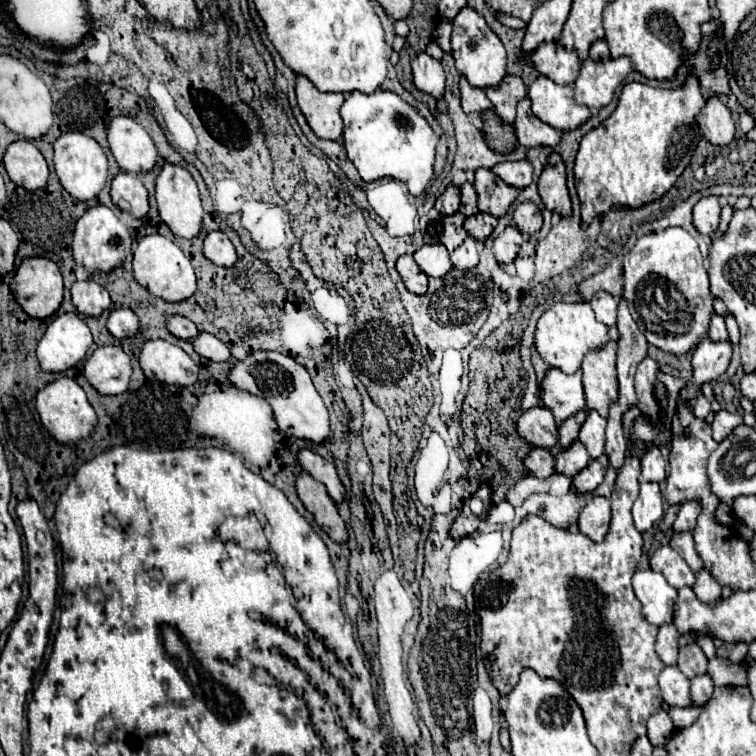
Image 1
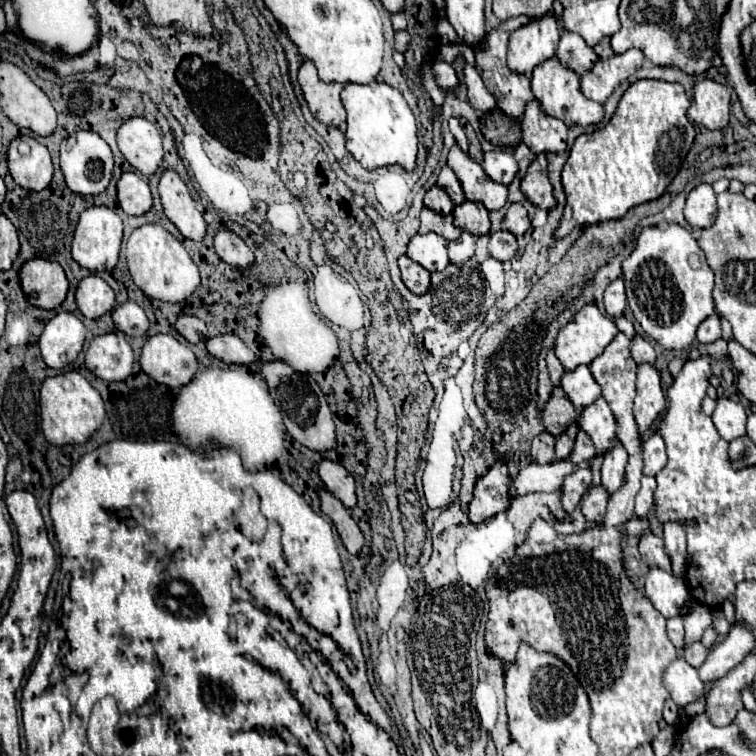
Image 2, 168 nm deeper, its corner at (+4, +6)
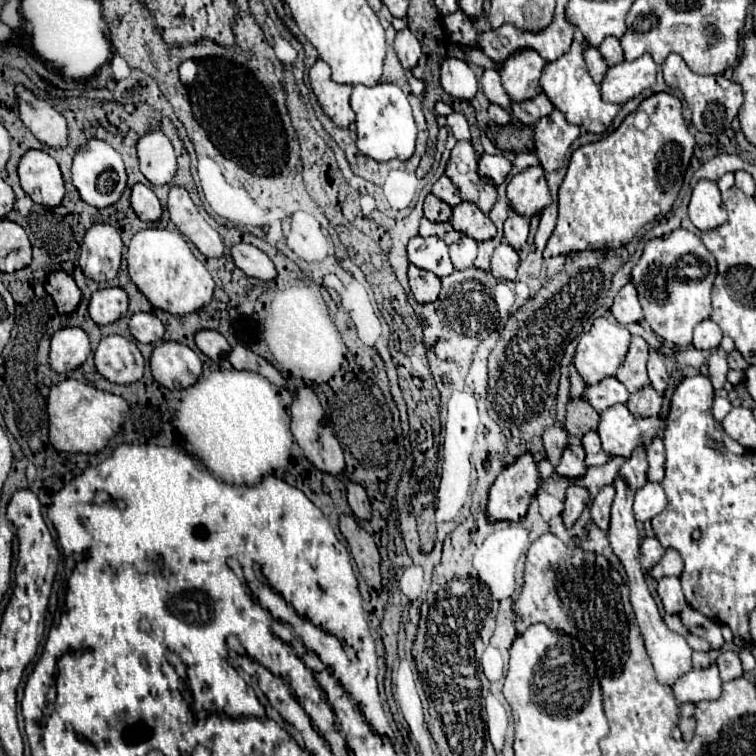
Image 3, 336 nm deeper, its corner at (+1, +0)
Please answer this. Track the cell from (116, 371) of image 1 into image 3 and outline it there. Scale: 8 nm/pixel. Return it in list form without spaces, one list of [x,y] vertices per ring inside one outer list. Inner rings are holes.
[[[107,336],[95,350],[97,372],[115,384],[137,382],[145,372],[145,358],[135,342],[123,336]]]

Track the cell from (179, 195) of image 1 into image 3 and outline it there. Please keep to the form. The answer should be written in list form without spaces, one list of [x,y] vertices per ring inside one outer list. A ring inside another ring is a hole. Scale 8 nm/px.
[[[173,186],[169,192],[169,202],[167,202],[169,214],[173,224],[179,228],[183,236],[187,236],[201,254],[221,258],[225,256],[225,244],[219,236],[217,230],[213,230],[205,218],[201,218],[197,206],[189,198],[189,192],[185,188]]]

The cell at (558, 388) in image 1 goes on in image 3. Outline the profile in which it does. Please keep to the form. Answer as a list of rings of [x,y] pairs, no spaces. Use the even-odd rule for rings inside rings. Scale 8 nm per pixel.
[[[607,378],[595,386],[587,386],[585,392],[585,398],[597,412],[603,412],[615,404],[625,404],[629,396],[629,390],[617,378]]]

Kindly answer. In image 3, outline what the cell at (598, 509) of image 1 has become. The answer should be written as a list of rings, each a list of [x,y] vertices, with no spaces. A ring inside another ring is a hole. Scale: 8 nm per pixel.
[[[603,486],[599,494],[593,498],[591,504],[591,518],[601,530],[609,530],[609,514],[611,514],[611,504],[615,498],[615,488],[613,486]]]

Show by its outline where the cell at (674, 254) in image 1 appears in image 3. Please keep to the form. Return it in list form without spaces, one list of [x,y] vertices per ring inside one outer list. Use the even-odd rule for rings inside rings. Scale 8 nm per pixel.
[[[675,230],[665,238],[649,240],[641,260],[631,272],[643,310],[645,322],[671,346],[689,346],[693,328],[711,316],[711,288],[717,274],[717,262],[703,246],[701,238],[689,230]]]

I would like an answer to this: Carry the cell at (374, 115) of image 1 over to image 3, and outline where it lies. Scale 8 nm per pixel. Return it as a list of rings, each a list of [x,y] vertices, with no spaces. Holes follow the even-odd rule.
[[[379,82],[375,86],[353,86],[351,94],[351,108],[357,114],[357,146],[359,150],[379,162],[387,162],[393,158],[409,160],[415,150],[415,138],[417,138],[417,126],[411,114],[411,106],[407,102],[407,96],[397,84],[391,82]]]

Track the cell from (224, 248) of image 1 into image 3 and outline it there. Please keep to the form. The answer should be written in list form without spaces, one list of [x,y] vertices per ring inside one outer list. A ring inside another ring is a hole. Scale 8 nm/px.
[[[235,244],[231,248],[231,256],[233,256],[235,264],[247,276],[253,276],[259,280],[273,280],[277,276],[277,270],[275,270],[275,264],[271,262],[271,258],[251,244]]]

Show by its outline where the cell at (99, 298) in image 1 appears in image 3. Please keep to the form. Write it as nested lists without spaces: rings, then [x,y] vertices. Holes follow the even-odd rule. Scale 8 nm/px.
[[[103,288],[93,292],[89,314],[97,324],[111,324],[127,314],[129,298],[123,288]]]

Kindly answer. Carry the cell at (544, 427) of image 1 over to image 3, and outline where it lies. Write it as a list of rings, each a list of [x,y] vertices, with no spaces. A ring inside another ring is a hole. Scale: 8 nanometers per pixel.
[[[583,398],[571,400],[567,404],[567,420],[565,420],[565,430],[573,438],[581,438],[583,434],[597,430],[599,424],[599,412]]]

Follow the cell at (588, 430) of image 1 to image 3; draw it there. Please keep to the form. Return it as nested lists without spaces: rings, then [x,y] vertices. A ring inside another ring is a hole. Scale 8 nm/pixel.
[[[617,404],[601,412],[601,422],[597,434],[601,438],[603,450],[611,456],[629,458],[635,448],[649,446],[665,428],[665,418],[649,416],[641,418],[629,412],[625,404]]]

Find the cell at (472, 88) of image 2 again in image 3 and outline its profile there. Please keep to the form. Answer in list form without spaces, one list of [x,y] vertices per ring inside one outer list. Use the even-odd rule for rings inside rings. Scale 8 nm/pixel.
[[[491,104],[491,108],[489,108],[489,118],[491,118],[495,124],[499,124],[499,126],[511,124],[511,116],[509,116],[501,106],[497,106],[497,104]]]

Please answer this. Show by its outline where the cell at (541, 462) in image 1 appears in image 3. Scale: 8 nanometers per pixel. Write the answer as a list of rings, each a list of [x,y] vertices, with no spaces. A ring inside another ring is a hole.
[[[551,426],[547,428],[547,432],[543,434],[543,444],[547,450],[547,458],[553,466],[559,464],[563,450],[569,446],[569,434],[565,432],[563,426]]]

